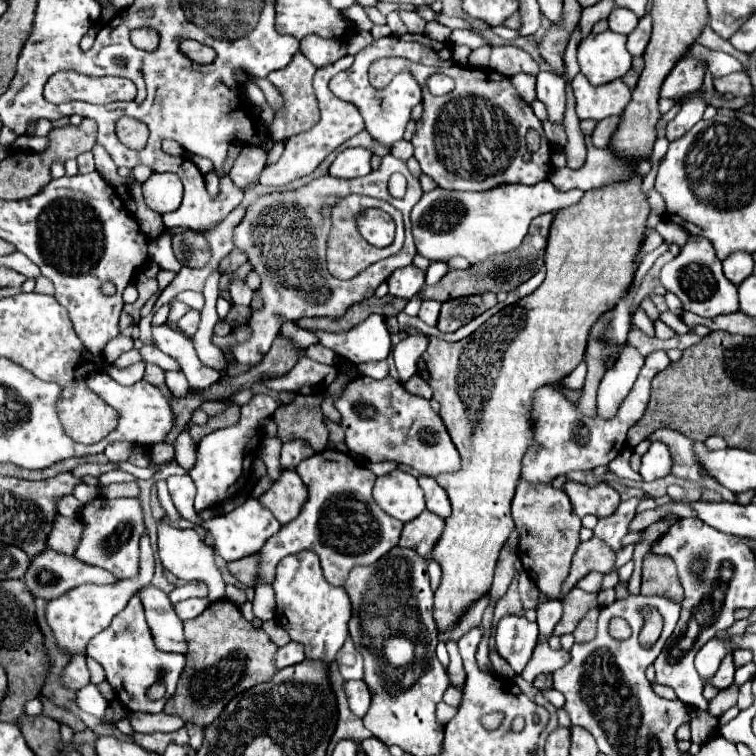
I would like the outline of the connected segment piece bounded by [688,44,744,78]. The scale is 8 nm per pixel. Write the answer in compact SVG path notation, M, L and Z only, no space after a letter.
M694 44L690 48L688 54L696 54L696 56L702 56L708 60L710 64L710 74L714 78L720 78L720 76L726 76L726 74L732 74L732 72L744 72L744 66L740 60L736 60L734 56L730 54L724 54L724 52L716 52L716 50L710 50L702 44Z

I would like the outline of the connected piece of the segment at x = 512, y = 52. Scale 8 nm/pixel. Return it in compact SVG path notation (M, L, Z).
M496 46L490 56L490 70L500 72L504 76L514 76L518 72L538 74L538 64L532 56L516 46Z

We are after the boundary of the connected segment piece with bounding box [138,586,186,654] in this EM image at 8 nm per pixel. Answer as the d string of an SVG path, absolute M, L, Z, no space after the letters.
M156 586L142 588L138 592L138 596L144 604L146 621L154 634L154 642L158 644L158 650L186 654L182 622L176 616L168 596L162 590L158 590Z

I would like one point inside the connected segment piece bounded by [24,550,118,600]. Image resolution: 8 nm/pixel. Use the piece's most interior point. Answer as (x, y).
(51, 574)

